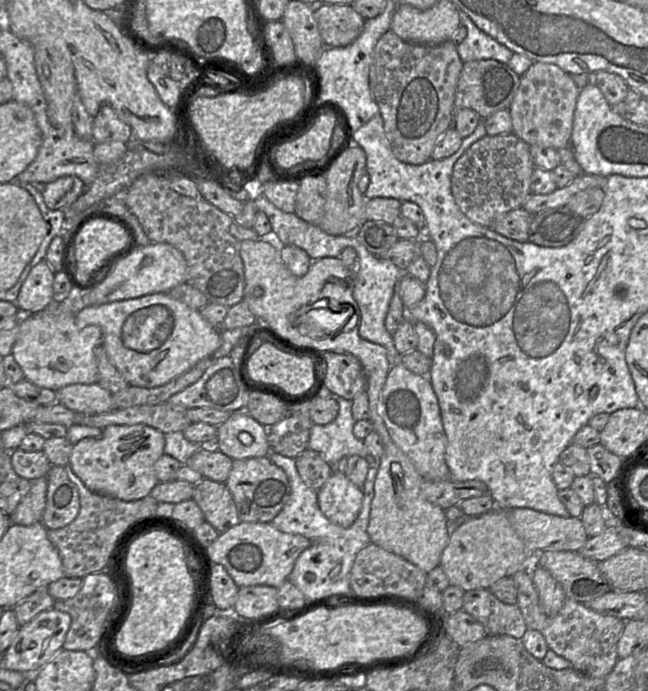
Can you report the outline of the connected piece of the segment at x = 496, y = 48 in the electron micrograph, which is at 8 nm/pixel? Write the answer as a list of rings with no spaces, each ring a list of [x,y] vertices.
[[[459,9],[461,25],[467,28],[467,36],[457,45],[457,51],[464,63],[473,60],[494,59],[507,64],[514,54],[505,45],[483,32],[472,19]]]

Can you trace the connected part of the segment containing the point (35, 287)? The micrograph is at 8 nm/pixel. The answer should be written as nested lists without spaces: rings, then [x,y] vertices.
[[[46,260],[31,269],[15,302],[23,315],[37,313],[53,302],[54,276],[55,273]]]

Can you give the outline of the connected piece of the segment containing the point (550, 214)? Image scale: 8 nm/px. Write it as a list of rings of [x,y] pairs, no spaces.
[[[566,206],[552,208],[533,215],[529,242],[543,247],[562,247],[581,232],[585,218]]]

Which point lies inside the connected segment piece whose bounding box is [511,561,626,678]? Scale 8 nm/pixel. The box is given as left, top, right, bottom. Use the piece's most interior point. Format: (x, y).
(588, 640)

